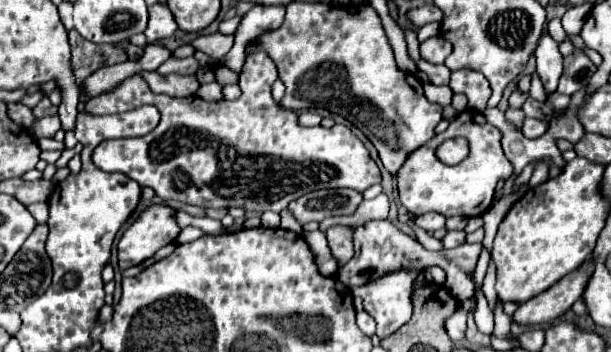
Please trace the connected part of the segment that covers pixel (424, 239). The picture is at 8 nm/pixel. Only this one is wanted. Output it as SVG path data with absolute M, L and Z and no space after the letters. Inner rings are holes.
M411 218L410 220L408 220L407 223L409 224L409 226L415 232L418 241L426 249L429 249L429 250L432 250L432 251L439 251L439 250L441 250L441 249L444 248L440 240L438 240L435 237L429 235L428 233L426 233L426 231L424 231L423 229L421 229L420 227L418 227L414 223L414 218Z

